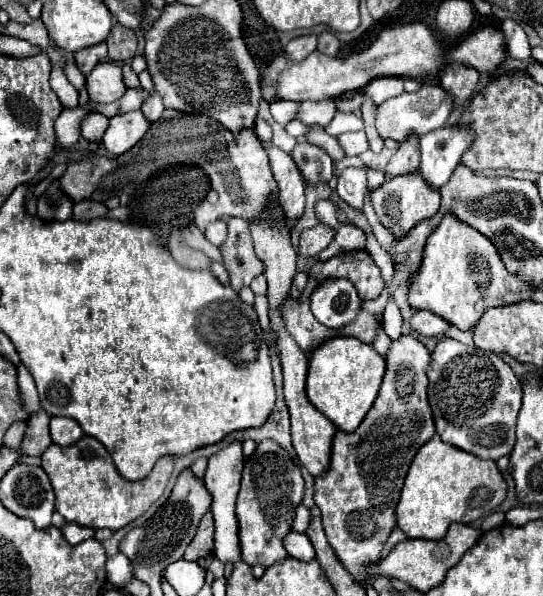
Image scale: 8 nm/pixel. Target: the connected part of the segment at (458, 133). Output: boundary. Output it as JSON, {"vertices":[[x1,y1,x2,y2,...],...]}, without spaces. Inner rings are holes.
{"vertices":[[459,123,423,135,419,165,423,179,435,189,445,185,473,139,475,135,471,135,471,127,459,127]]}

